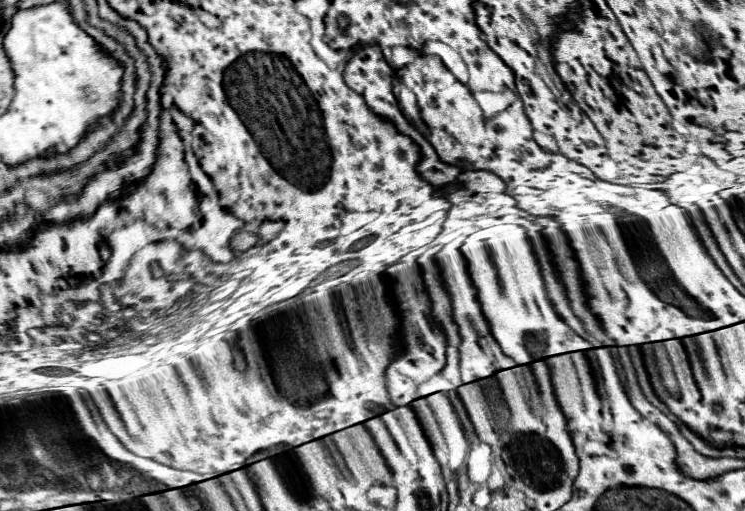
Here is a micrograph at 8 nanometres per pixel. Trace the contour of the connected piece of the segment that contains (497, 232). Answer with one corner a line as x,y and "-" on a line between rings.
501,225
481,229
469,235
459,251
467,261
467,273
477,289
477,301
481,303
481,313
489,323
491,335
501,351
517,365
527,365
559,353
591,349
591,345
575,335
553,311
523,227

